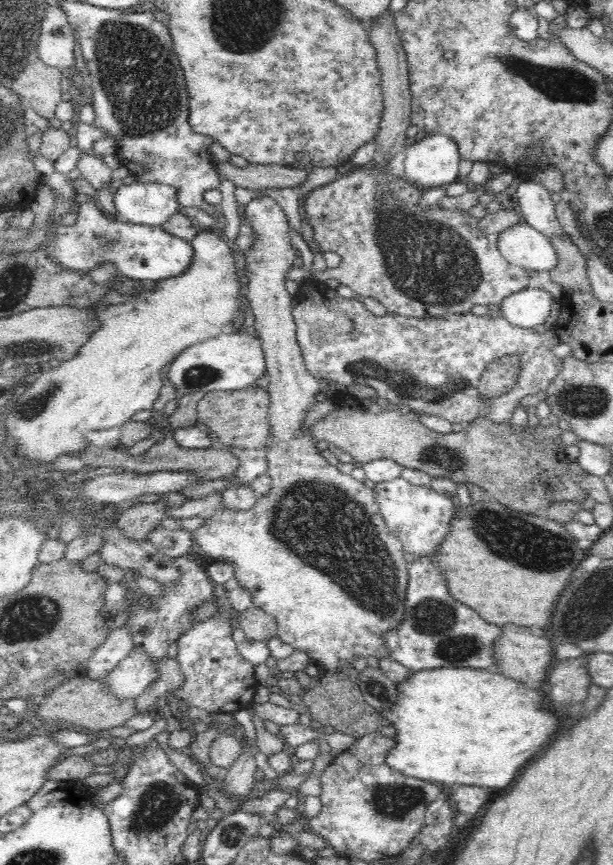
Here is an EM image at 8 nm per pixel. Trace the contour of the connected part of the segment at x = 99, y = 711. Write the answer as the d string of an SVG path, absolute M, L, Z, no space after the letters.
M80 676L68 679L64 684L56 686L54 690L37 700L36 714L53 720L54 722L68 722L72 726L80 726L89 732L98 732L114 728L114 726L124 726L126 720L138 714L134 710L134 701L116 698L108 694L106 680L93 680L88 676Z

